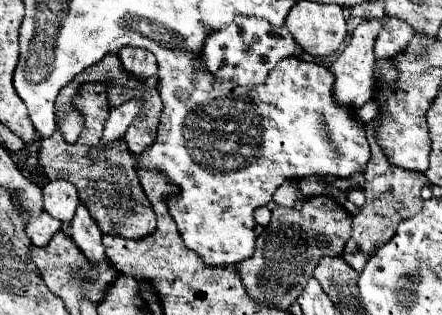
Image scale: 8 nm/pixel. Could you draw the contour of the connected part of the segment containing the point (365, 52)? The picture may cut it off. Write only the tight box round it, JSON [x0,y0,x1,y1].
[331,20,381,108]

